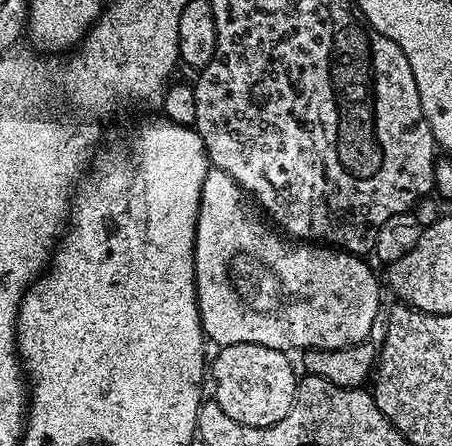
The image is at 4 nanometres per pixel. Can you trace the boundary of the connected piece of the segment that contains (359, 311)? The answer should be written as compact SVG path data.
M208 170L201 185L195 226L195 288L203 334L215 345L248 343L288 353L306 353L310 350L337 352L366 344L379 315L379 283L370 265L363 261L350 251L284 237L260 214L233 177L224 171Z

